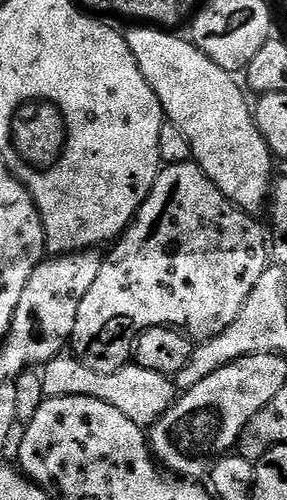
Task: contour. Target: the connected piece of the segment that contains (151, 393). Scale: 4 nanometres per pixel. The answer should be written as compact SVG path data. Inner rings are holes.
M61 355L43 366L45 397L65 397L66 395L86 395L94 399L102 399L102 403L110 403L110 407L118 407L126 419L134 419L134 423L151 427L169 407L176 402L178 390L173 378L158 375L158 371L146 371L146 367L138 367L129 363L113 373L90 371L75 357Z

